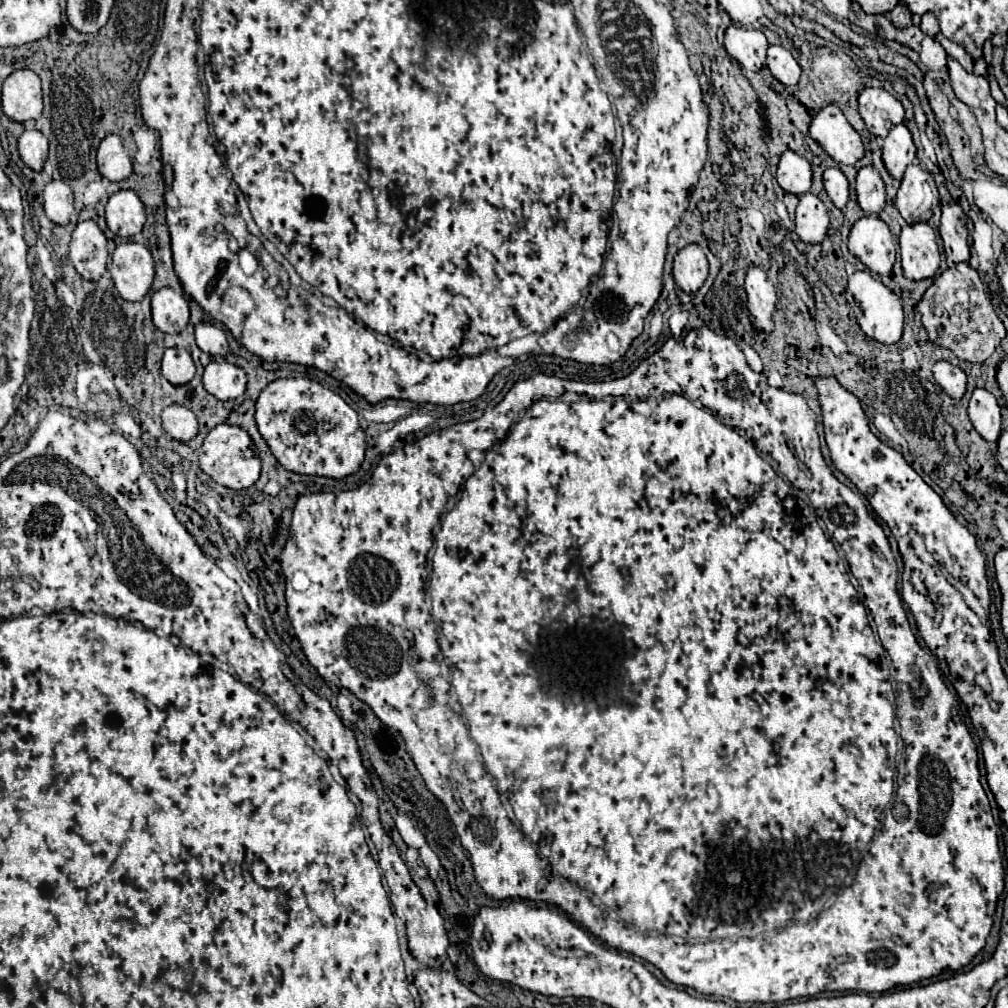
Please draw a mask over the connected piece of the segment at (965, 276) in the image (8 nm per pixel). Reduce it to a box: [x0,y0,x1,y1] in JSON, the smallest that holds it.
[917,263,1005,363]

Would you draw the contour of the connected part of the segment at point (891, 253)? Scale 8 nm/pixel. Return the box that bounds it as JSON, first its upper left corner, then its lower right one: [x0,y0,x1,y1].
[847,215,895,275]

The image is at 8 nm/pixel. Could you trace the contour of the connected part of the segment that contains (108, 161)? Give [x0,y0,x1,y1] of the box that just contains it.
[97,135,131,181]

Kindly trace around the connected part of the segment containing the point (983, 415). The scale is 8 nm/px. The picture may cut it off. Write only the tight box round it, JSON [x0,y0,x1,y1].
[969,387,1001,441]

